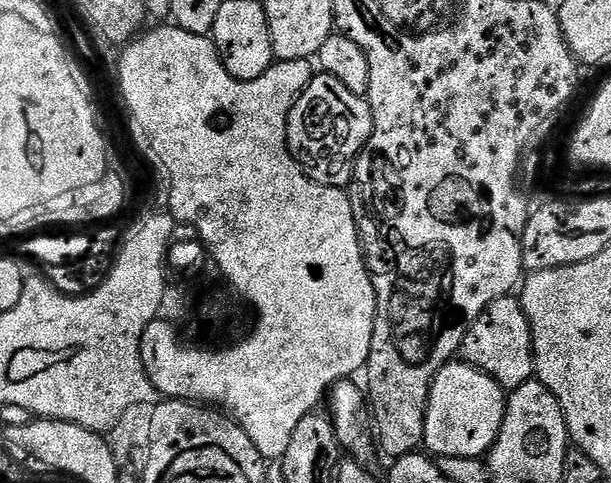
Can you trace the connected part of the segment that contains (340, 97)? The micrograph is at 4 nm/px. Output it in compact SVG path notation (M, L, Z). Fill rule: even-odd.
M323 72L317 73L310 84L293 101L288 112L288 150L296 165L305 171L312 181L323 186L349 185L354 174L354 163L358 155L367 147L368 137L372 134L372 113L367 101L361 95L350 92L346 84L334 80L334 76Z

